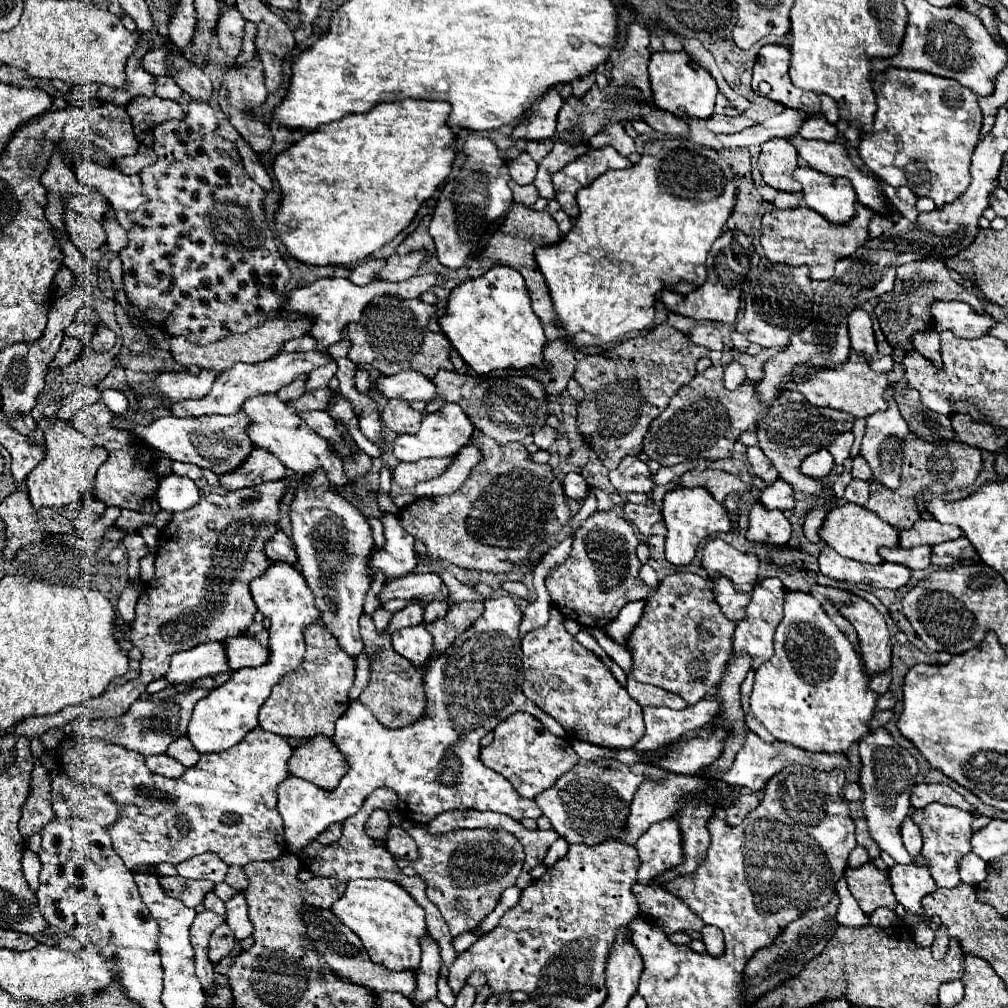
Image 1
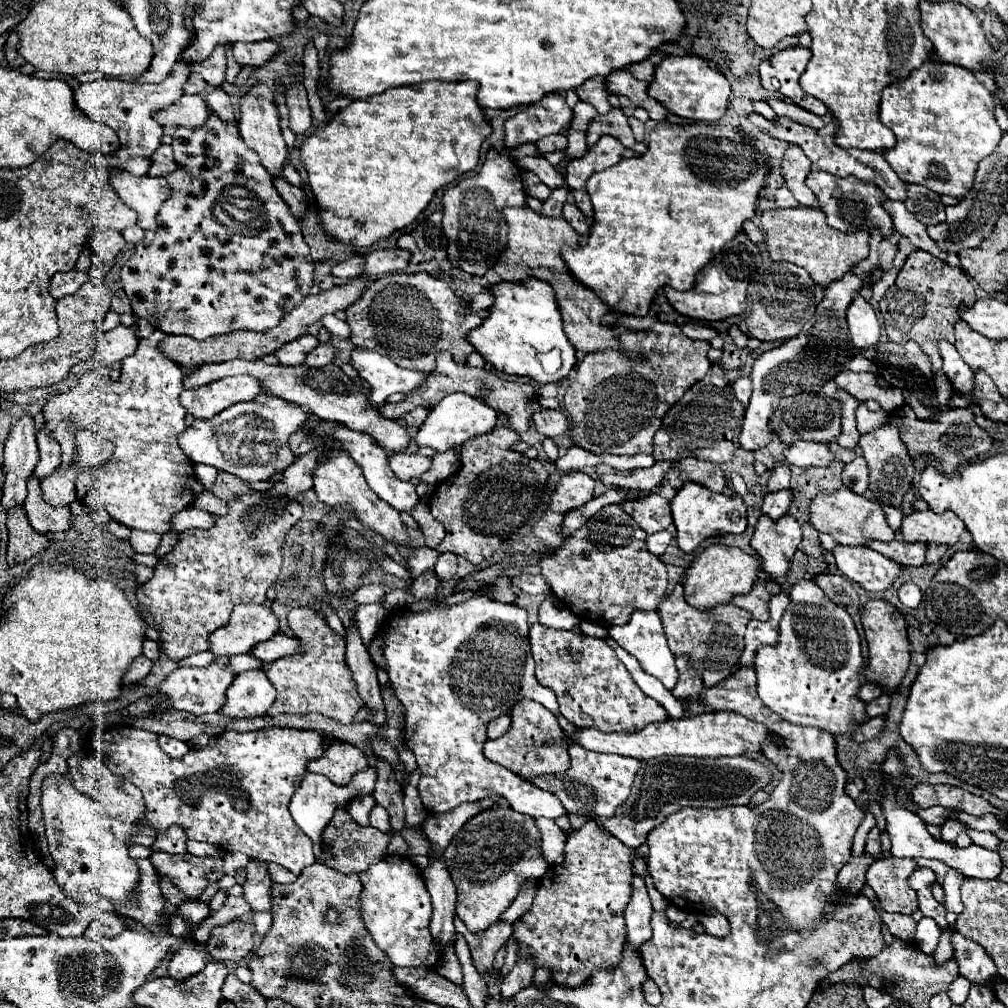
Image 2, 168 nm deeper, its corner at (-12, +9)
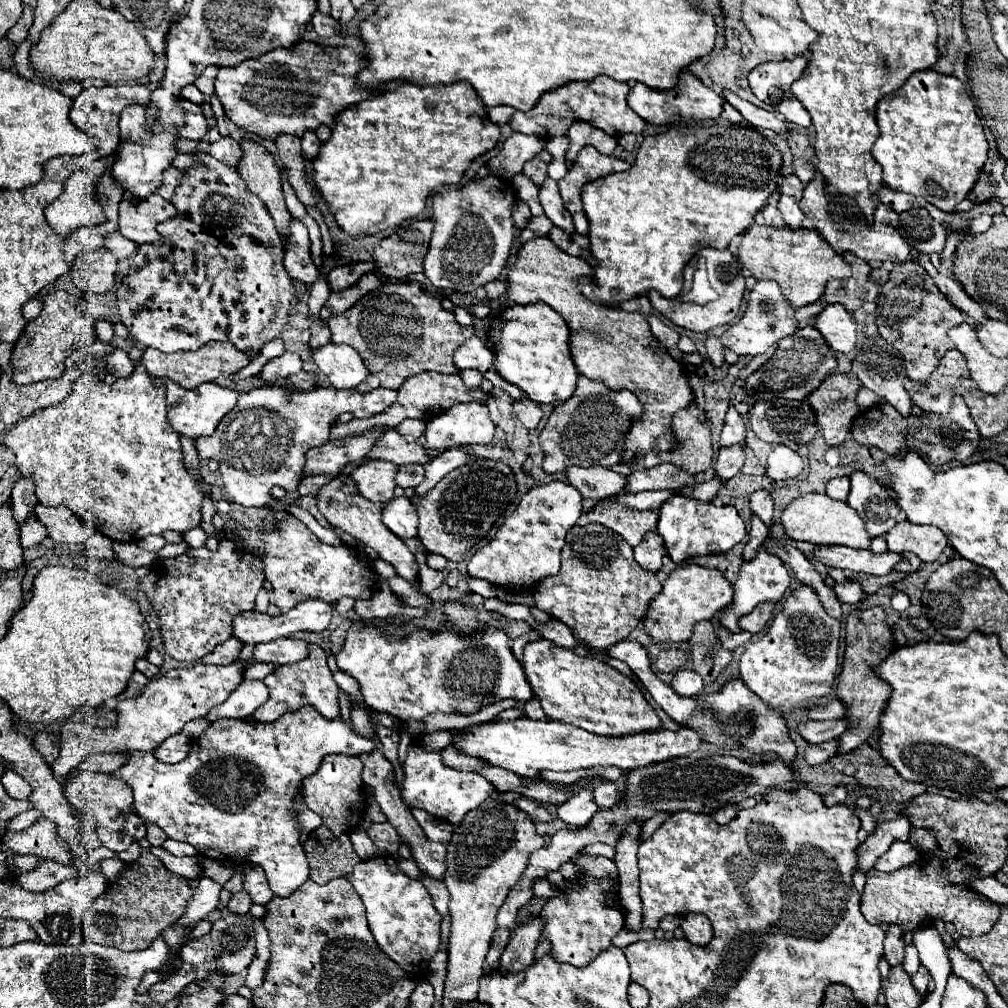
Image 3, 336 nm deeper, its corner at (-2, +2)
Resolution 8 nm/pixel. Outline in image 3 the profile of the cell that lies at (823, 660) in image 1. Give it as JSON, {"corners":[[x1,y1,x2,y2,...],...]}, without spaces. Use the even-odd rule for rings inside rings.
{"corners":[[801,584,789,594,789,598,783,604,783,610,773,618,767,634,759,642,751,644,741,654,739,672,741,672,741,678,745,680,745,684,769,708,779,710,785,716,793,716,807,700,819,700,819,698,827,698,831,694,833,682,837,678,837,666,839,666,837,650,839,650,839,620,831,618,825,612,825,608,817,600,817,594,813,592,813,588]]}

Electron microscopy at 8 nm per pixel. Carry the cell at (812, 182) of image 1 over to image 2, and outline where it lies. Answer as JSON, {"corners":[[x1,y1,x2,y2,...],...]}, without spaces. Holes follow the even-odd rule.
{"corners":[[811,171,807,177,807,187,811,187,815,197,819,199,819,207,827,215,827,223,833,229,839,229,843,233,855,233,855,231,877,227,883,233,883,237,893,235,895,229,893,229,891,215,883,207,887,195,879,187,875,187,871,183,863,183,857,177,839,179,825,171]]}

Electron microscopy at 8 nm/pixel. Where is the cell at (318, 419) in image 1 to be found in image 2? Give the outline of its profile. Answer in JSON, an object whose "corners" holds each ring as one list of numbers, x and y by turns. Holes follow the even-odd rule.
{"corners":[[339,425,339,429,335,431,335,437,333,437,335,441,341,441,343,443,343,447,347,449,347,453,355,459,355,463,363,469,363,475,365,475,365,479,367,479,367,483,369,483,369,487,383,499,383,501,387,501,393,509,397,509,399,513,411,513,411,509,417,505,417,501,419,501,419,495,415,493,415,485,413,483,407,483,407,481,399,481,393,473,391,473,391,469,389,469,389,465,387,465,387,453,385,453,385,449,381,449,371,437,367,437,365,433,353,433,351,429,347,429,347,427,343,427,343,425]]}

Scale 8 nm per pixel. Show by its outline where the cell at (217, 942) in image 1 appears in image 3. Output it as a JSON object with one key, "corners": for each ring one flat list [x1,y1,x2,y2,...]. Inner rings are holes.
{"corners":[[229,914,223,920,217,920,209,934,205,934,203,938,197,938,197,940,189,940,185,944,185,948,181,948,183,964,173,974,173,984,177,984,177,994,189,982,203,980,203,978,209,978,213,974,219,974,219,972,239,974,249,966,253,956,255,956,255,936,253,936,253,928,249,924,249,918]]}

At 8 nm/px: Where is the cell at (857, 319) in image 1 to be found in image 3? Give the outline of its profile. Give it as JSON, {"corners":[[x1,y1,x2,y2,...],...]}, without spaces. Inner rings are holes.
{"corners":[[829,304,815,320,815,328,821,330,827,344,835,352,849,354,855,350,857,320,851,312,841,308,841,304]]}

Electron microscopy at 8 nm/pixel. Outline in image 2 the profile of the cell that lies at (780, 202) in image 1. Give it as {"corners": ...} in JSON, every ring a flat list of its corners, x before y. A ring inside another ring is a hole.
{"corners":[[781,187,781,189,777,189,777,193,775,193,775,205,781,209,787,209,787,207,797,207,799,203,795,201,795,197,789,193,789,189,785,189,785,187]]}

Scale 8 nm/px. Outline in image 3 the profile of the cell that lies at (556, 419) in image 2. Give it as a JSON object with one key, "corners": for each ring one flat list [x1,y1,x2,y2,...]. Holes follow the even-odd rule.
{"corners":[[523,398,523,400,515,402,513,406,515,406,515,416,519,418,519,422,521,422,529,432,535,432,535,430,537,430,537,424,539,424,541,418,543,418,543,410,539,408,539,404,535,404,535,402,529,400,529,398]]}

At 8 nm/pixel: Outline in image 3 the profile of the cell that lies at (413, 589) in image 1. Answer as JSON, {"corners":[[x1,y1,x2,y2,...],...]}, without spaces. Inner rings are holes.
{"corners":[[307,600,297,604,293,610,279,614,279,616,269,616,269,614,261,614,255,610,249,612,241,612,233,618,233,636,243,642,243,644,259,644,259,642,269,642,269,640,277,640,277,638,285,638,291,636,295,632,301,630,309,630,309,632,323,632,329,626,331,614,333,614,333,604,323,602,323,600]]}

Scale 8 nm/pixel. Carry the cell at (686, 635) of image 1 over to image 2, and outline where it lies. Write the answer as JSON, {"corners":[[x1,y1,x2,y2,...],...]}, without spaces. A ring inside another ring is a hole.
{"corners":[[677,583,673,593,659,605,657,613,663,619,669,649,675,655,679,653,691,655,691,663,699,665,699,675,703,677,705,687,713,687,721,683,737,669,741,653,743,653,743,635,745,635,747,623,751,621,751,613,739,609,733,603,717,605,711,611,699,611,687,605,681,583]]}

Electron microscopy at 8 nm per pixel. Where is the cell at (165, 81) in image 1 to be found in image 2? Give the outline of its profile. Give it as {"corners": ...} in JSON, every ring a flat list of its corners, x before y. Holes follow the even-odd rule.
{"corners":[[191,73,185,87,183,87,185,93,203,93,205,89,207,89,207,83,199,73]]}

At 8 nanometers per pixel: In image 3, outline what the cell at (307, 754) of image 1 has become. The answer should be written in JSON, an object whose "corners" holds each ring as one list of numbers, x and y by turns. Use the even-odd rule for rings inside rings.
{"corners":[[325,756,319,770,303,780,303,798,305,804,323,818,323,824,333,830,335,836,351,832,359,826,365,812,365,794,361,780,363,764,355,756]]}

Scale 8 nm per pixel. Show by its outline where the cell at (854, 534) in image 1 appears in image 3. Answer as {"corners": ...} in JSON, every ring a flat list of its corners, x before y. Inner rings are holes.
{"corners":[[805,494,797,500,793,500,781,516,783,528,785,532,793,538,793,540,805,540,817,546,835,546,835,544,843,544,849,548,869,548,871,544,871,536,867,534,865,522,861,520,861,516,847,504,841,500,833,500,827,494]]}

